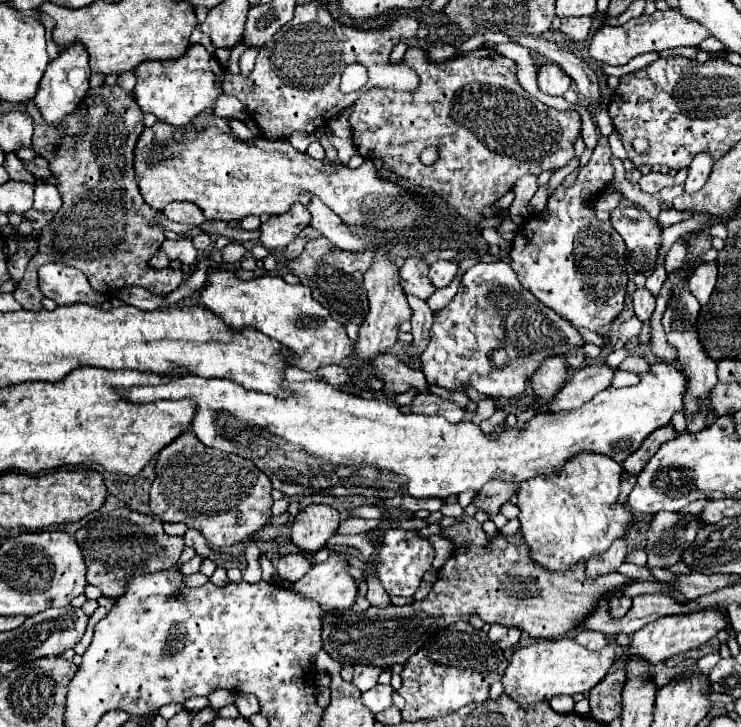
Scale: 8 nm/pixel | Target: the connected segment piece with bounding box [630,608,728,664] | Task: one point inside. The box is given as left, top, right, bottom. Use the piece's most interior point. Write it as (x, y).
(670, 635)

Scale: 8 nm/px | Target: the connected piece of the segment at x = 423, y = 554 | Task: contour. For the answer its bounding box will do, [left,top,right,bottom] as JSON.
[366,528,434,596]

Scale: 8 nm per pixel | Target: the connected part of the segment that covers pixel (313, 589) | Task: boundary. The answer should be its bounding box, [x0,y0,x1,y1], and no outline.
[294,556,358,610]

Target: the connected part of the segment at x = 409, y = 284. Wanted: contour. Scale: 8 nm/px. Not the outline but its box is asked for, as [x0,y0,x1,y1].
[400,254,434,300]

